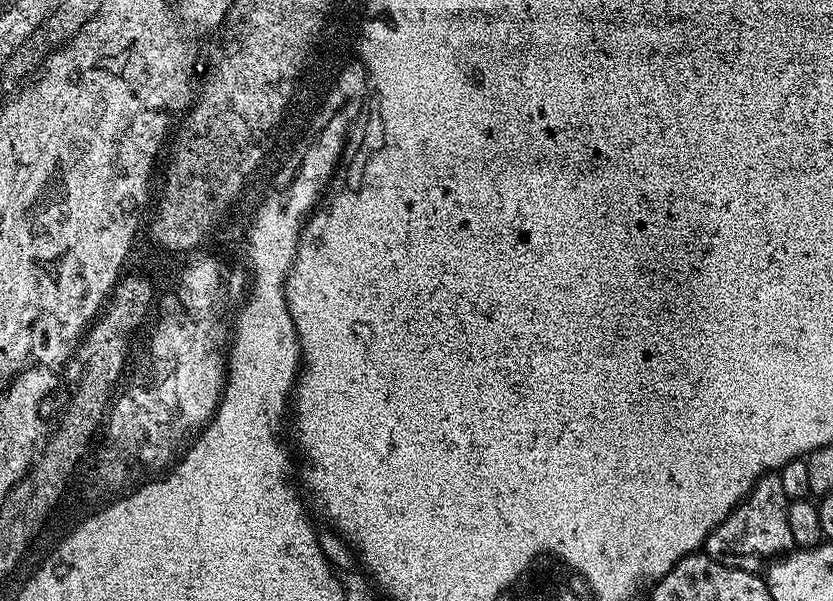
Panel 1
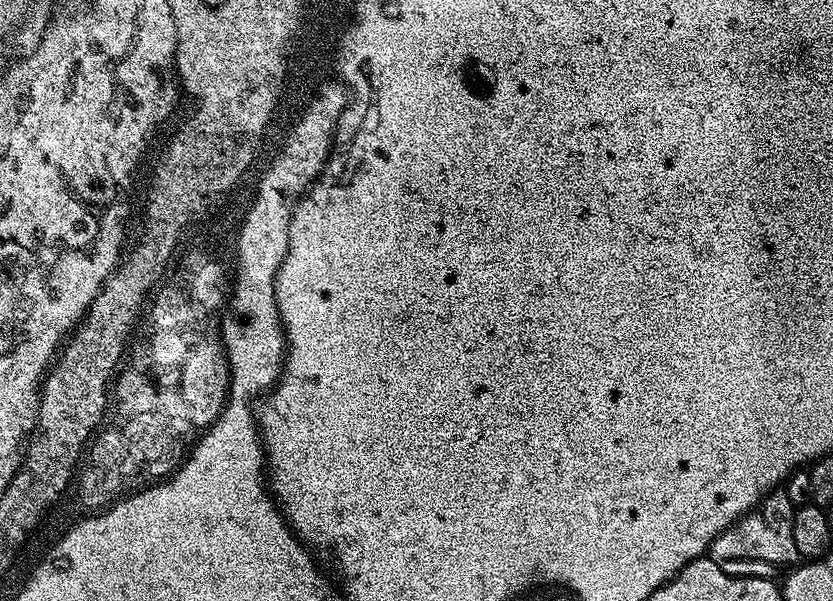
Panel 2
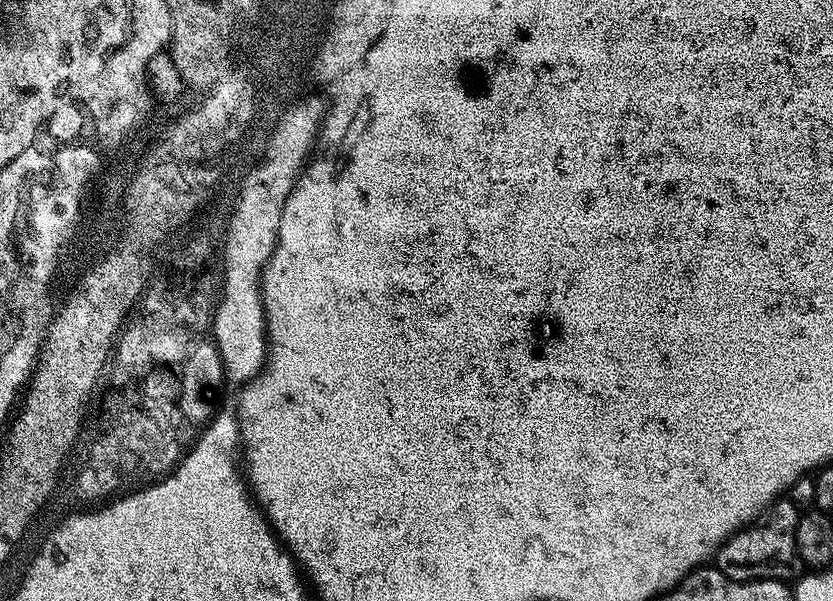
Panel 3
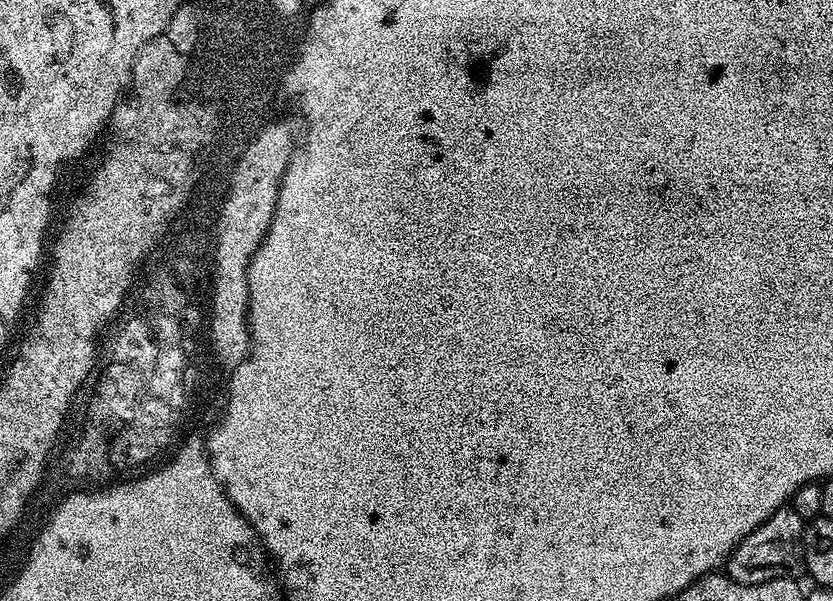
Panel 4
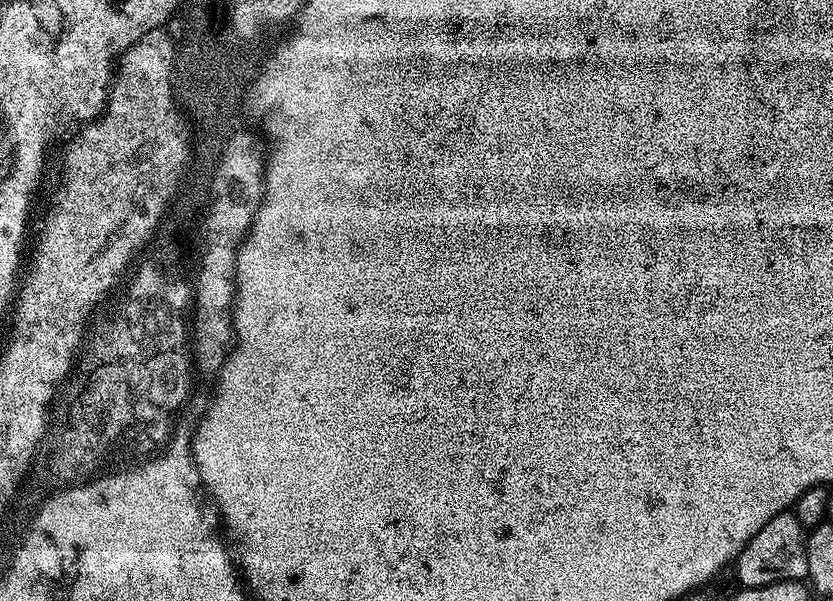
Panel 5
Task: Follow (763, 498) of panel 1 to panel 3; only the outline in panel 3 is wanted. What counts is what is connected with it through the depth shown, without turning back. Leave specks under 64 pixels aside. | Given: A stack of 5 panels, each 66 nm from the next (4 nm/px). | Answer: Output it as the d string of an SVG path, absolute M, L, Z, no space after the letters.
M781 498L768 507L767 512L760 515L754 524L748 525L740 532L732 535L714 557L714 566L730 580L785 580L795 581L798 571L792 564L784 568L784 560L796 556L796 524L800 521L801 513L790 499Z

